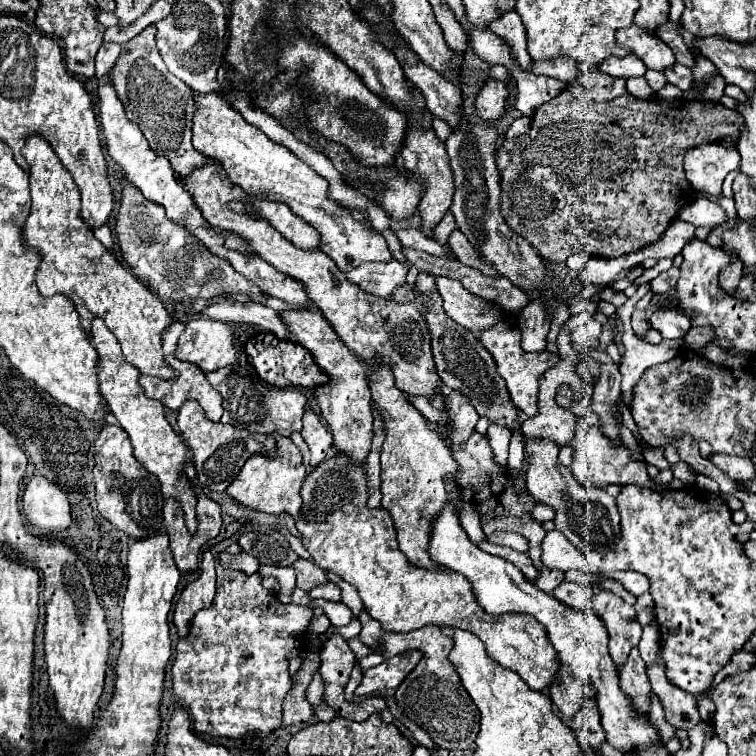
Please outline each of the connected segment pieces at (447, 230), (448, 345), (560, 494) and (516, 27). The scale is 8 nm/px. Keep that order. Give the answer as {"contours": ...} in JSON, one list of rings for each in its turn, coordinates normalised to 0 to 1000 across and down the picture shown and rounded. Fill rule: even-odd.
{"contours":[[[[593,279],[586,290],[579,295],[579,298],[574,302],[574,315],[577,319],[583,323],[591,332],[595,332],[595,343],[599,344],[601,337],[597,335],[597,329],[591,323],[591,316],[597,307],[603,303],[603,295],[601,284],[597,279]]],[[[556,358],[550,366],[550,380],[553,380],[553,385],[558,385],[558,390],[563,390],[561,419],[563,419],[569,443],[571,443],[571,470],[574,470],[577,488],[579,488],[585,507],[593,515],[611,517],[611,522],[616,522],[622,528],[622,533],[627,533],[627,541],[632,544],[635,552],[643,552],[648,560],[656,560],[656,562],[664,562],[664,565],[680,570],[680,557],[685,552],[685,544],[683,544],[680,533],[675,530],[667,501],[656,491],[656,480],[653,480],[651,470],[632,454],[630,443],[622,435],[608,433],[603,425],[598,425],[587,414],[585,393],[579,390],[579,382],[574,380],[574,369],[577,366],[571,366],[569,361]]],[[[690,578],[690,583],[693,583],[693,612],[698,615],[696,647],[709,663],[728,668],[735,676],[735,684],[733,684],[735,700],[743,702],[749,708],[749,713],[754,713],[754,718],[759,718],[759,724],[765,724],[770,731],[780,729],[780,721],[772,718],[770,705],[765,705],[765,702],[820,705],[820,681],[817,681],[812,657],[807,657],[796,647],[770,644],[770,639],[765,639],[759,634],[757,623],[738,612],[735,604],[738,604],[741,591],[735,586],[730,586],[728,581],[696,581],[696,578]]],[[[672,15],[672,20],[664,20],[664,25],[656,25],[651,30],[646,30],[648,41],[653,41],[656,46],[661,46],[664,52],[669,52],[675,60],[677,60],[677,67],[683,73],[683,81],[685,86],[693,91],[693,94],[701,94],[701,86],[704,86],[704,78],[698,73],[698,65],[696,65],[696,44],[693,44],[693,33],[688,28],[688,20],[680,15]]]]}

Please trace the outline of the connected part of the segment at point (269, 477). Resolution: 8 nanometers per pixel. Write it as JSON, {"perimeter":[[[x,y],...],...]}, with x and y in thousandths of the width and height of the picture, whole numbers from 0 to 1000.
{"perimeter":[[[368,575],[365,607],[352,607],[349,602],[336,602],[333,607],[328,607],[323,612],[320,623],[315,626],[312,636],[299,647],[299,652],[315,668],[323,668],[328,673],[339,673],[339,676],[360,679],[360,681],[381,679],[392,687],[394,679],[397,679],[397,671],[399,671],[397,647],[399,647],[399,639],[402,639],[402,628],[405,628],[405,620],[399,615],[397,594],[386,586],[386,581]]]}

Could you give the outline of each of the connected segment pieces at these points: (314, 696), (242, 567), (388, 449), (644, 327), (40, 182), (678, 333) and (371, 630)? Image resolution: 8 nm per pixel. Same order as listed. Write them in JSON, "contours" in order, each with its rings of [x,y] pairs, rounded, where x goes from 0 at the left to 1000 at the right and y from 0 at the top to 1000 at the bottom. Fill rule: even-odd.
{"contours":[[[[421,888],[413,893],[413,901],[410,901],[407,911],[405,911],[405,925],[407,925],[407,930],[413,935],[421,935],[421,933],[429,930],[429,901],[426,901]]],[[[291,731],[288,742],[296,747],[296,750],[307,750],[307,753],[315,753],[325,761],[336,761],[341,758],[341,739],[328,734],[328,731]]],[[[497,475],[497,483],[489,483],[489,493],[484,493],[492,517],[492,538],[500,541],[503,554],[508,560],[508,589],[503,599],[505,610],[505,671],[516,676],[521,687],[521,697],[526,705],[526,724],[540,737],[540,742],[550,750],[571,753],[579,750],[569,742],[566,734],[566,713],[569,694],[577,681],[587,673],[587,668],[601,668],[603,676],[611,673],[611,663],[595,663],[587,647],[587,628],[603,628],[603,610],[598,597],[585,583],[585,578],[563,562],[563,554],[556,544],[542,536],[537,522],[521,509],[521,496],[505,475]],[[511,538],[511,544],[508,544]]],[[[839,411],[836,414],[836,435],[844,446],[849,446],[857,438],[857,427],[854,427],[854,417],[852,411]]],[[[45,179],[29,194],[29,205],[40,216],[42,250],[42,279],[29,300],[29,311],[34,324],[50,329],[56,337],[56,348],[48,361],[53,390],[69,393],[79,388],[93,393],[114,443],[119,443],[122,422],[132,419],[159,451],[169,480],[183,485],[190,496],[230,501],[233,493],[214,467],[214,438],[220,438],[228,427],[214,398],[193,377],[188,377],[183,366],[164,356],[106,290],[103,247],[66,197],[66,189],[61,189],[58,181]]],[[[870,406],[862,419],[860,430],[873,438],[878,448],[902,448],[913,435],[913,422],[892,406]]],[[[484,808],[476,811],[474,821],[479,824],[479,835],[474,843],[489,856],[500,856],[497,862],[505,864],[508,872],[529,865],[537,858],[556,858],[561,864],[561,872],[542,888],[542,896],[537,896],[521,917],[537,948],[556,959],[579,988],[587,991],[627,988],[627,978],[635,967],[635,940],[630,938],[622,919],[611,909],[601,880],[593,874],[593,864],[601,856],[598,843],[587,840],[587,835],[577,827],[563,827],[542,837],[511,837],[505,835],[503,824],[495,821]]]]}

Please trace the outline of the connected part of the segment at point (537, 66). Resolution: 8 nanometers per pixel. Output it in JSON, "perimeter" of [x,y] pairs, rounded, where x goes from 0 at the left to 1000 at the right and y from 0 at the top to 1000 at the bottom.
{"perimeter":[[[738,75],[738,78],[725,78],[725,81],[706,81],[706,99],[722,99],[733,102],[741,107],[754,110],[759,102],[765,102],[765,83],[754,75]]]}

